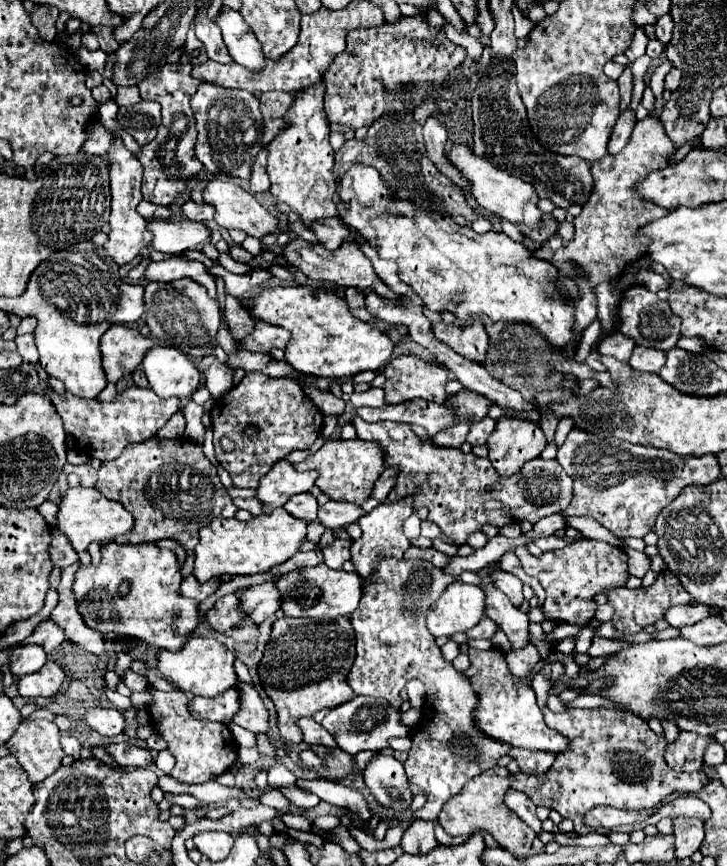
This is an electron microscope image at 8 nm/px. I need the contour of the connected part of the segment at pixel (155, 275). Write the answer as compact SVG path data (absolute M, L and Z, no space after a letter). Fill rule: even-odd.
M181 257L181 259L165 259L165 261L153 261L147 271L145 271L145 279L147 281L175 281L175 279L181 279L181 277L191 277L195 279L197 283L205 285L209 295L214 300L218 300L217 291L215 291L215 279L207 273L205 265L201 261L191 261L187 257Z

